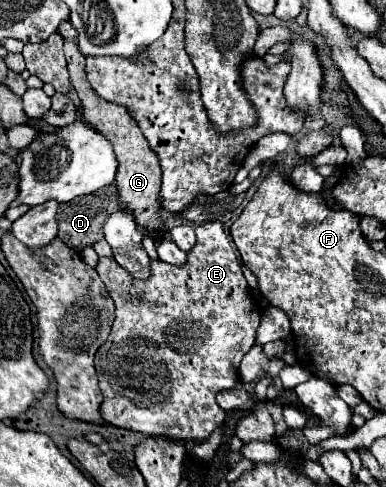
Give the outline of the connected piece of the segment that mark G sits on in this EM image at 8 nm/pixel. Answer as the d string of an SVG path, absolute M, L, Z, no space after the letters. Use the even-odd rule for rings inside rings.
M66 40L64 42L64 54L66 54L66 60L68 60L70 82L72 82L74 90L78 92L78 96L82 100L82 116L84 116L84 120L90 122L114 146L114 154L116 154L116 160L118 160L116 186L118 186L120 206L128 208L134 214L134 220L136 220L136 224L140 228L144 228L154 238L162 238L166 234L166 224L158 216L158 212L162 208L160 206L160 182L162 182L160 178L162 178L162 170L160 170L160 162L158 162L156 152L148 146L148 142L142 136L138 124L130 118L130 114L122 106L110 104L110 102L102 100L98 94L94 94L92 86L86 80L84 56L78 50L74 40Z

